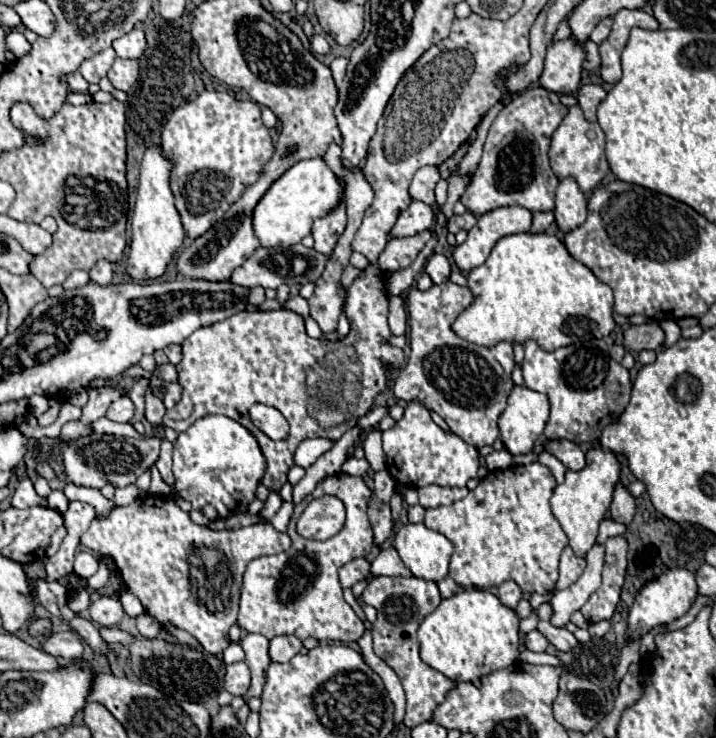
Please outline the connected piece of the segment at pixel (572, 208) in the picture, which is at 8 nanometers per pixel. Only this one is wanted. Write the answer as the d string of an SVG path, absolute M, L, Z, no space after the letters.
M563 179L555 191L555 223L563 233L583 225L587 217L587 201L573 179Z

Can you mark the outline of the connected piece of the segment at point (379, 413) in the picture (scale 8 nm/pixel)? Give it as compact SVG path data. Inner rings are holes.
M377 407L377 409L369 411L363 419L359 419L359 425L365 429L373 429L383 419L383 415L387 415L387 407Z

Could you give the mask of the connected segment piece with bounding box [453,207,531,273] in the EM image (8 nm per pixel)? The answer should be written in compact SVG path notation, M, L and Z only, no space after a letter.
M499 207L485 215L481 215L475 227L469 231L465 243L453 249L453 261L461 269L461 273L469 273L471 269L485 263L493 245L505 237L515 233L525 233L531 227L531 213L523 207Z

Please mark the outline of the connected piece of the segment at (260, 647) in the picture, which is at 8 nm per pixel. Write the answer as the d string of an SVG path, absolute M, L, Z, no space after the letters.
M249 633L241 641L241 647L245 651L245 663L251 671L251 687L247 691L249 697L261 697L263 685L265 685L265 669L269 667L269 641L263 635Z

